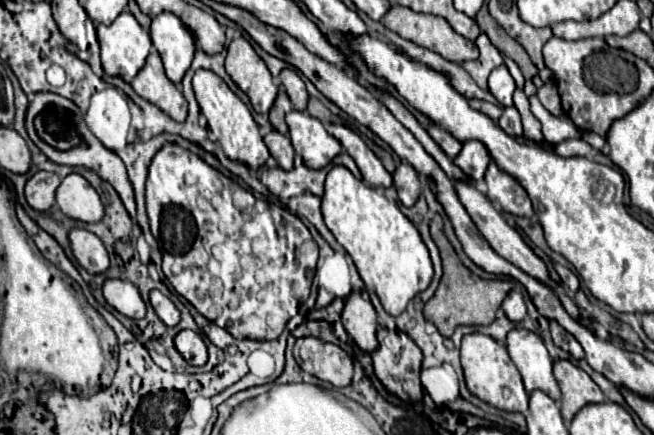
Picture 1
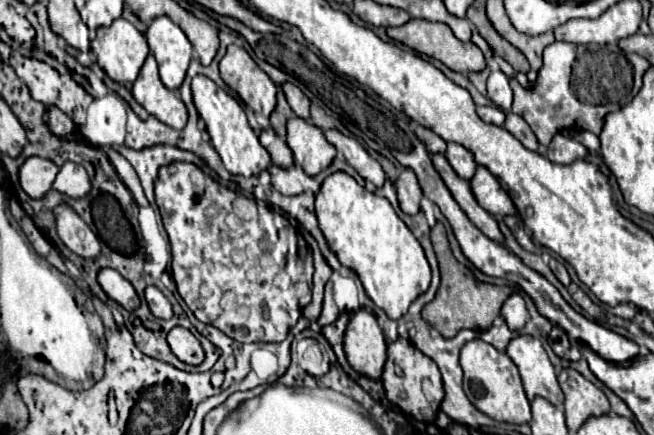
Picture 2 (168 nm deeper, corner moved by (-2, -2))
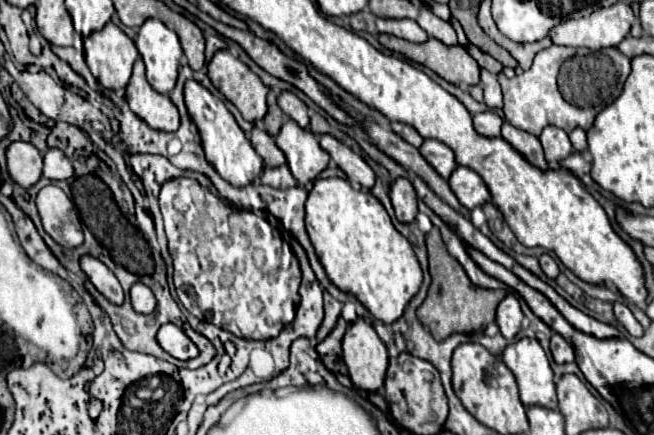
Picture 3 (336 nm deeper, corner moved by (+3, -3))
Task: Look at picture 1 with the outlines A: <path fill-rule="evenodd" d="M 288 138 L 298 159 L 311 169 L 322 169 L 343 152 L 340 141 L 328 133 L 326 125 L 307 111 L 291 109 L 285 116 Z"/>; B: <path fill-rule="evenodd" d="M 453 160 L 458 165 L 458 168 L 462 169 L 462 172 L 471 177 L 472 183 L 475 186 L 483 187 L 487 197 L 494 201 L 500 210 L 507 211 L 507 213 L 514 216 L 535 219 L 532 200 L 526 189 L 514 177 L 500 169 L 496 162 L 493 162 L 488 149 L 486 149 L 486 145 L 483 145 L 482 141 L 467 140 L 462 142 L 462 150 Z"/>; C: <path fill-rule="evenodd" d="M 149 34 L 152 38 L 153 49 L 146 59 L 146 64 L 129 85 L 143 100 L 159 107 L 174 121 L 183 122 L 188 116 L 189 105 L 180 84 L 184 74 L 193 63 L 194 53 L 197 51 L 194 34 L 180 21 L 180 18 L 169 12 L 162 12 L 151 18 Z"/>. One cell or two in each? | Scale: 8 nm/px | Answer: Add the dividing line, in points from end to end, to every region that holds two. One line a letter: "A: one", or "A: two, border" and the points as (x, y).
A: one
B: two, border (492, 162), (485, 170), (483, 187)
C: two, border (153, 48), (161, 58), (165, 74), (179, 86)

